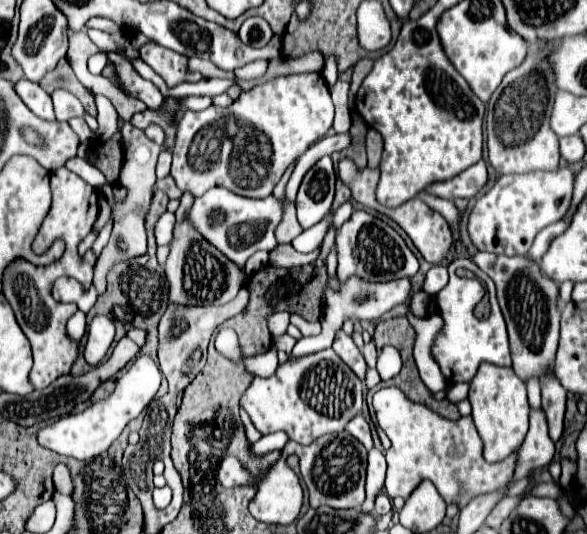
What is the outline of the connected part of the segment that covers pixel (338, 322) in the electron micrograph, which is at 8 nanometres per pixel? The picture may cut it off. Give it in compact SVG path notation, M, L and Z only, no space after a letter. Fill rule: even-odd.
M349 279L349 283L341 283L341 291L335 293L327 287L325 295L323 295L323 303L321 303L321 325L323 331L315 337L303 337L297 341L295 349L293 349L293 359L299 359L303 355L309 353L317 353L325 347L331 347L335 331L343 325L343 321L347 317L351 319L377 319L383 313L391 311L395 305L403 305L409 303L409 295L411 295L411 281L409 279L397 279L397 281L387 281L387 283L361 283L359 279Z

